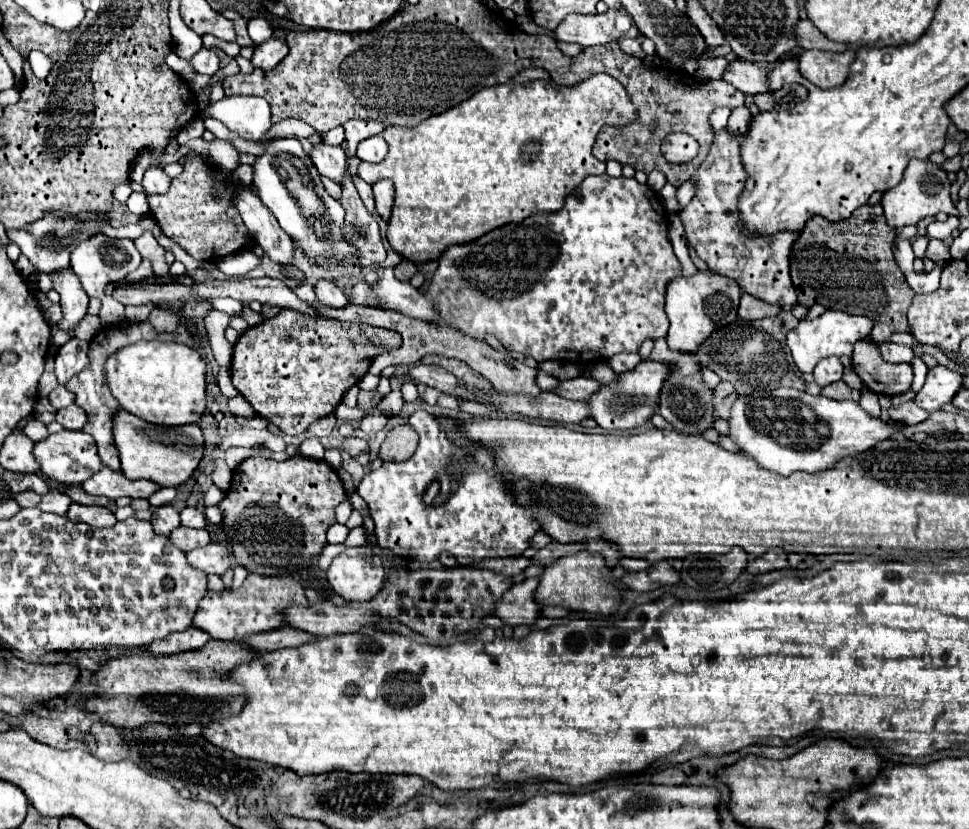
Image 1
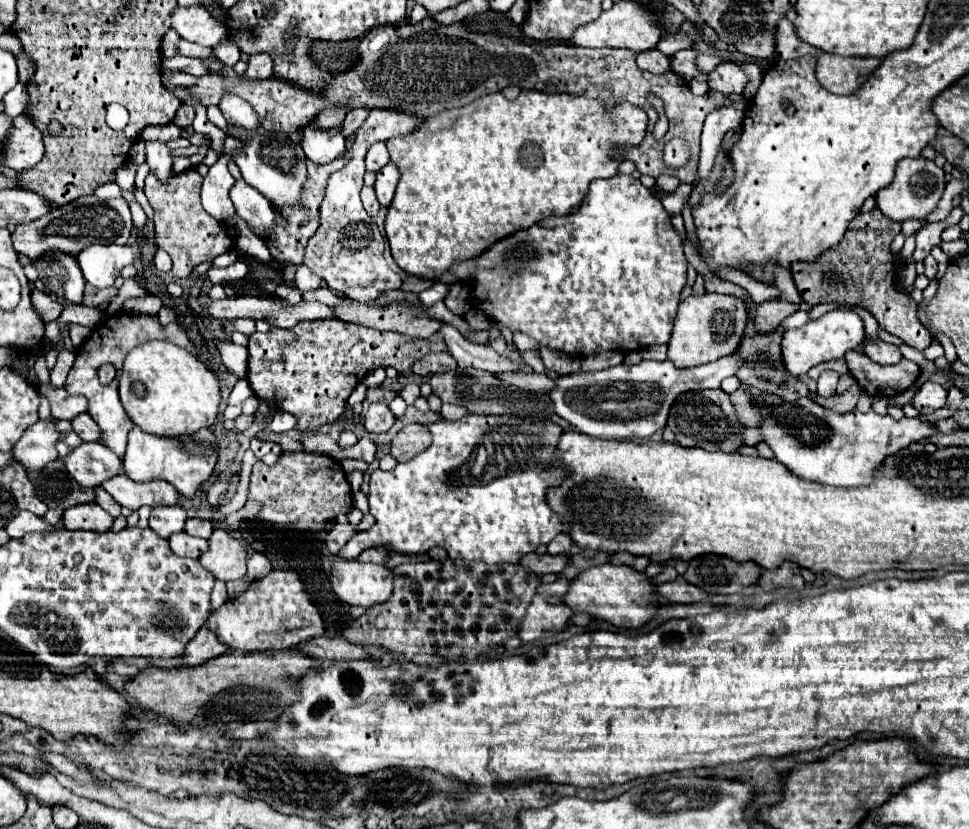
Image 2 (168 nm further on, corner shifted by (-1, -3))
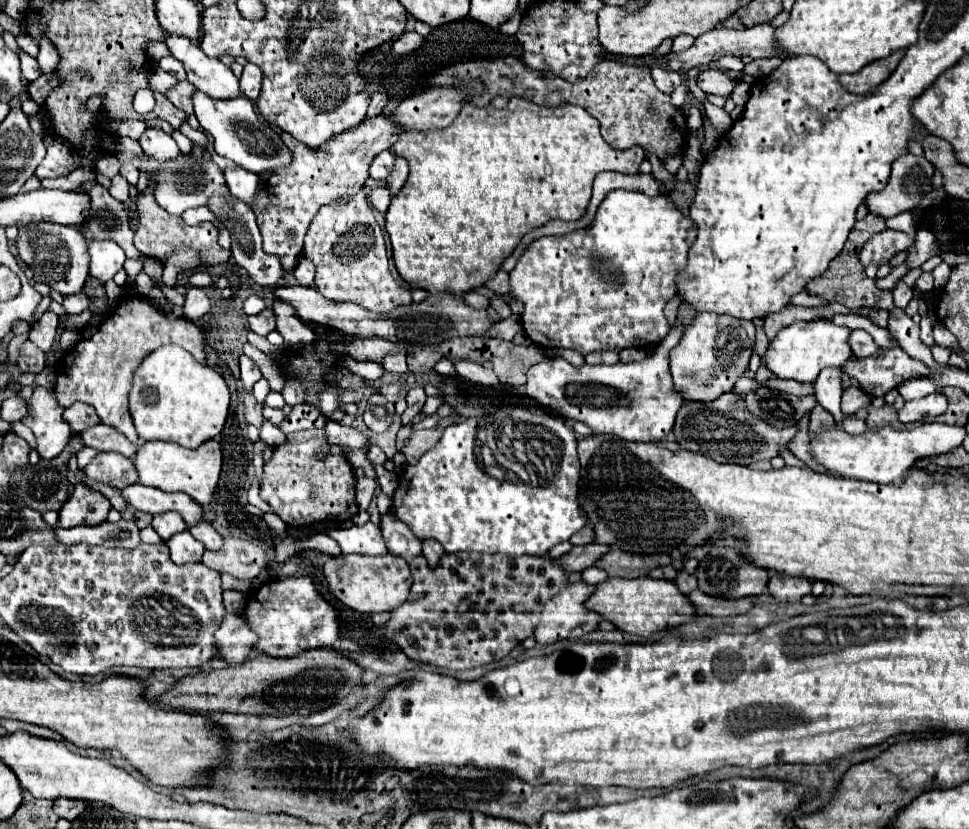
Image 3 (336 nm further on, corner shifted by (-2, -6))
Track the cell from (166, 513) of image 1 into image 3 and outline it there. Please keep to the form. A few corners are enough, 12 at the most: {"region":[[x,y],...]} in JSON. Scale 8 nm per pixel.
{"region":[[156,514],[152,528],[162,540],[186,530],[180,514]]}

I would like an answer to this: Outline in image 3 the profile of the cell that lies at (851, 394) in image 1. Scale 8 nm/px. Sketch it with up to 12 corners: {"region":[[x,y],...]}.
{"region":[[846,418],[844,430],[858,436],[866,430],[866,422],[858,418]]}

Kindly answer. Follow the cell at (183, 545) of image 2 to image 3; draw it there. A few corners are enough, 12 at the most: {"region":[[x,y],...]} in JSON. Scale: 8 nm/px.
{"region":[[188,530],[168,542],[176,564],[200,562],[204,544]]}

